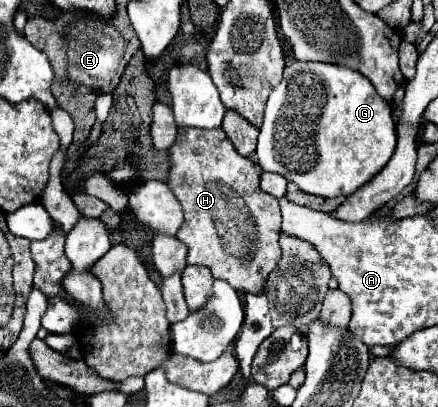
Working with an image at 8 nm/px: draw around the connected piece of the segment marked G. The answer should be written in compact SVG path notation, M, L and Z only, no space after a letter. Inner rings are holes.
M293 61L285 67L283 79L271 91L265 107L265 119L257 141L257 163L263 171L279 173L295 183L301 191L317 197L349 197L371 177L375 177L391 159L397 133L391 107L381 99L367 77L361 73L331 65L331 63L299 63Z

